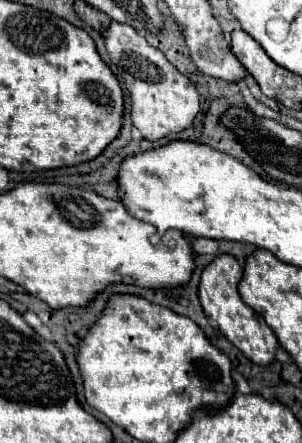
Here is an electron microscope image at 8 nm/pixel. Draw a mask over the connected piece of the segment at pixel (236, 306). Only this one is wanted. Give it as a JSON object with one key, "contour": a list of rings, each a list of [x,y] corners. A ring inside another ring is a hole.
{"contour":[[[220,254],[216,260],[212,260],[210,264],[206,264],[206,268],[202,270],[200,276],[200,286],[198,286],[198,296],[200,296],[200,304],[206,312],[208,318],[218,322],[220,332],[252,362],[256,364],[270,364],[274,360],[274,352],[278,346],[278,340],[272,332],[270,326],[266,326],[266,322],[252,310],[248,308],[236,286],[242,278],[242,266],[240,262],[230,256],[230,254]]]}

